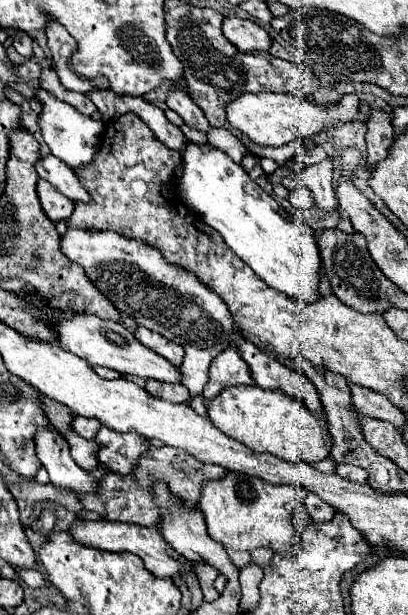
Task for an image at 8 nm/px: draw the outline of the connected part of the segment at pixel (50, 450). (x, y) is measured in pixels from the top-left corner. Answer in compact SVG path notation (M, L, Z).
M57 433L37 435L37 457L49 473L51 485L69 493L95 493L99 479L81 469L69 455L69 443Z

